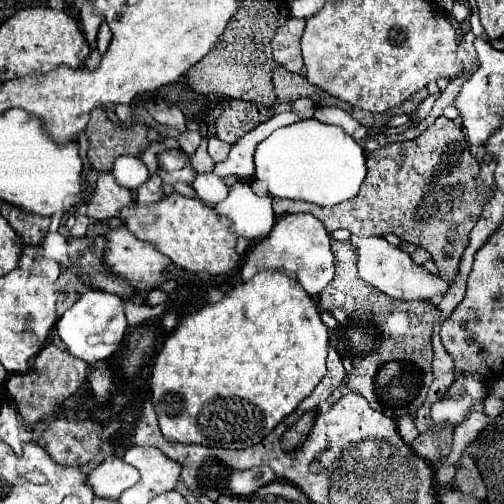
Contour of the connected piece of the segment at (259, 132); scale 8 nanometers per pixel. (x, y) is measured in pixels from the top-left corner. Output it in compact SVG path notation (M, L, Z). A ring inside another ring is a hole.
M284 112L273 116L267 122L257 126L255 130L251 130L247 136L243 136L243 140L239 140L239 144L235 144L229 152L229 156L223 162L215 164L215 174L225 178L225 176L237 176L239 180L249 180L253 178L255 172L255 164L253 164L253 154L257 144L263 141L277 128L291 125L302 120L296 113Z

